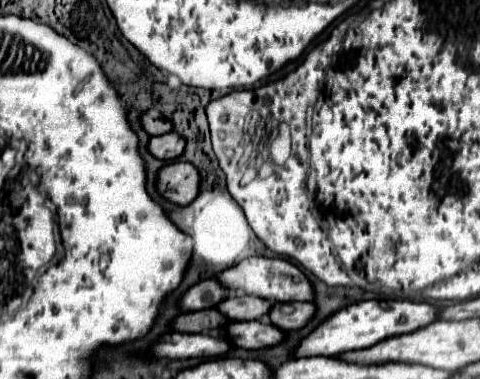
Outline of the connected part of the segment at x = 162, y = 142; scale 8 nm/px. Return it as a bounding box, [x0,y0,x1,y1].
[147,131,183,161]

